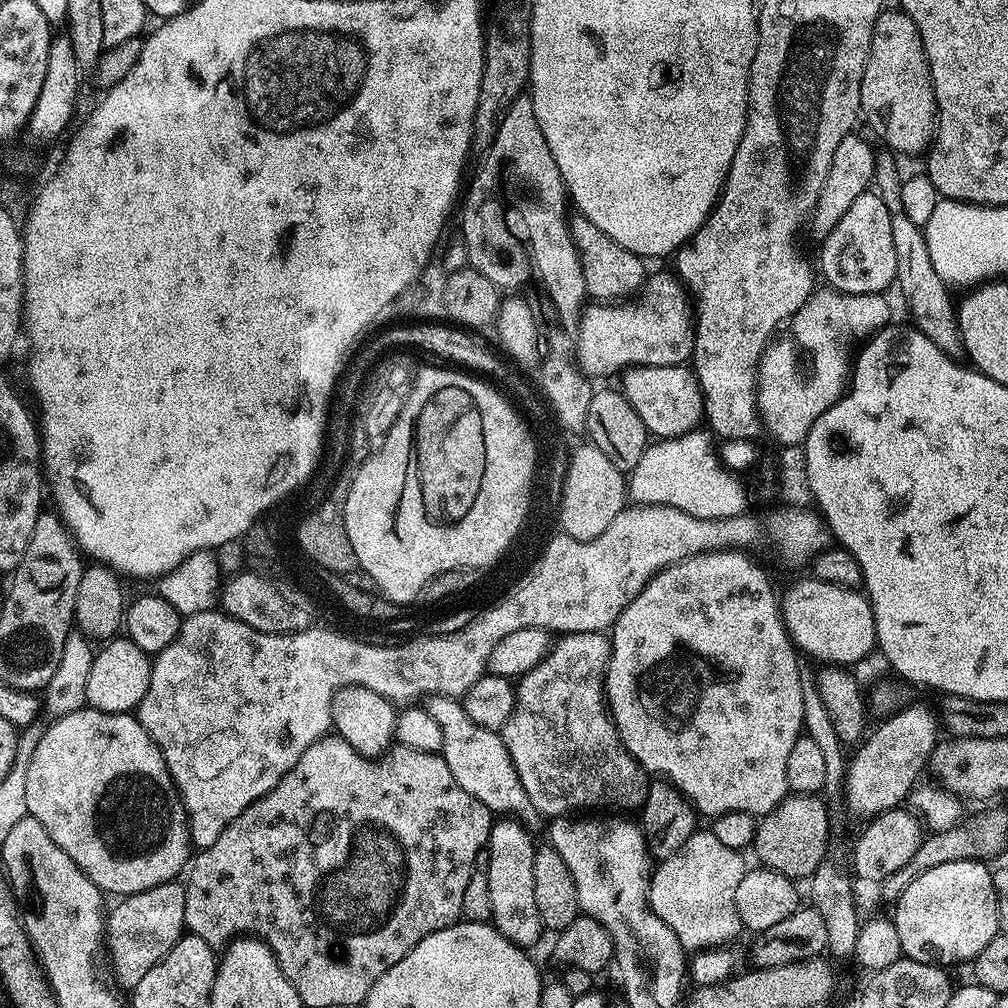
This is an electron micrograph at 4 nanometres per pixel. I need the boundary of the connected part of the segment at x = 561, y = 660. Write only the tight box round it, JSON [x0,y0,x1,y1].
[502,632,649,818]

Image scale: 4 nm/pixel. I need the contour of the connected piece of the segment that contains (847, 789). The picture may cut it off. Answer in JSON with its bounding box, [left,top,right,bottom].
[842,704,938,818]

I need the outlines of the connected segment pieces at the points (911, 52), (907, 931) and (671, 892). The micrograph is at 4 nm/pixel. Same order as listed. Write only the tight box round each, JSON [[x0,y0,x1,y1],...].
[[860,10,936,156],[894,860,1000,964],[648,830,748,952]]

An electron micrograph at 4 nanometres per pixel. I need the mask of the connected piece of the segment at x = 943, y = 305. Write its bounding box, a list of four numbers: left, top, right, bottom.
[874,150,965,358]

